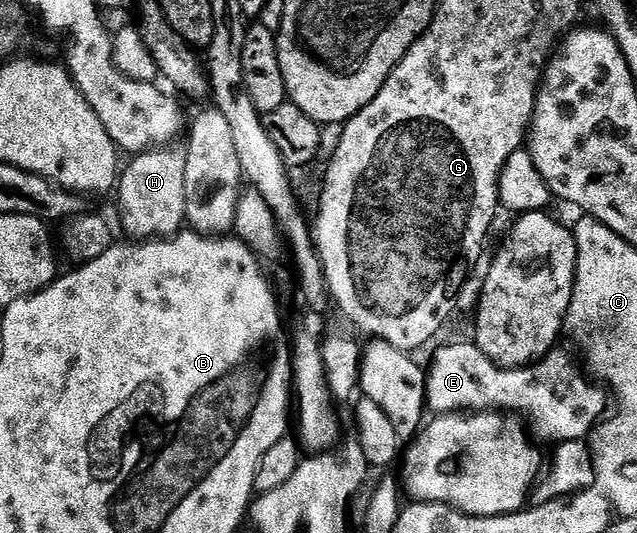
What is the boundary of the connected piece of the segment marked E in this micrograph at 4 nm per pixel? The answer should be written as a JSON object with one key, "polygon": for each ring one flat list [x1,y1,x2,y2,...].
{"polygon":[[474,341,451,342,448,346,441,347,432,356,431,366,428,365,426,367,426,372,427,406,432,415,438,416,456,412,482,412,485,410,518,412,529,419,530,429,536,435,539,433,541,437,548,438,551,444,578,442,586,439,594,431,595,427,599,425,604,415,608,413,608,391,598,381,588,377,580,359,578,362,569,351,562,350,562,348,550,350,544,358,539,359,538,362,530,366,513,366,508,368,499,366,493,360,489,360,489,356,485,356,485,352,481,352,481,348,475,345]]}

